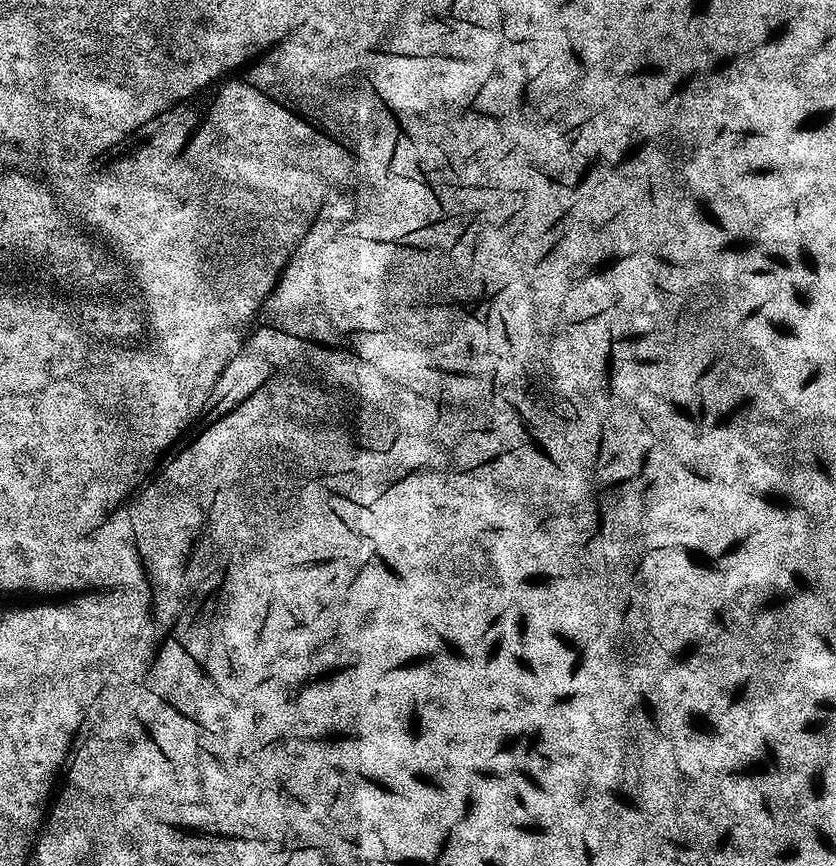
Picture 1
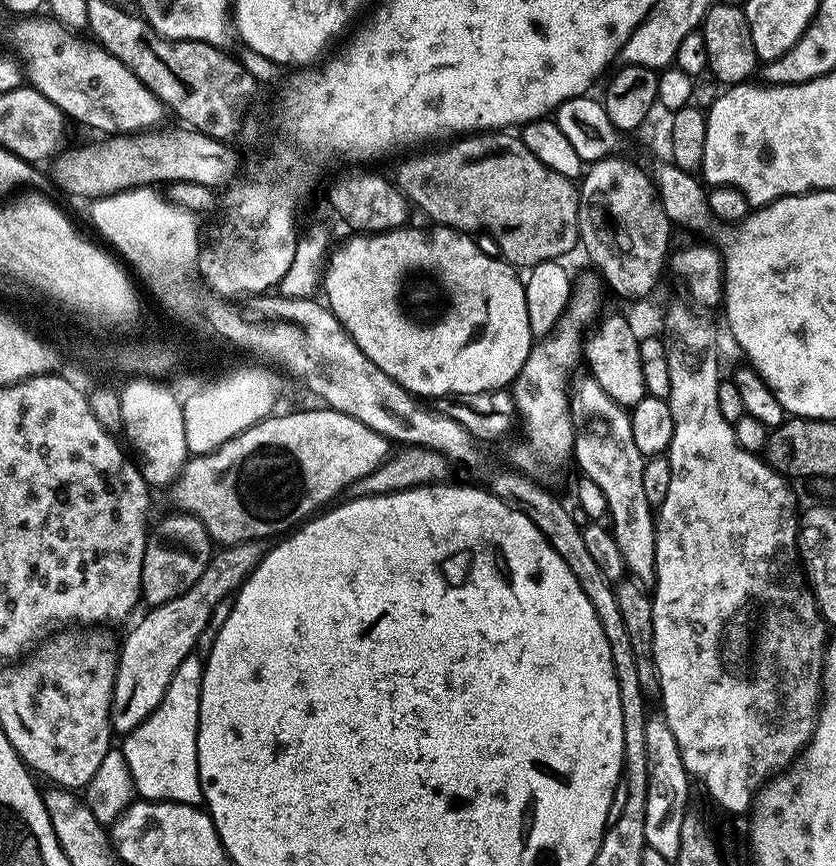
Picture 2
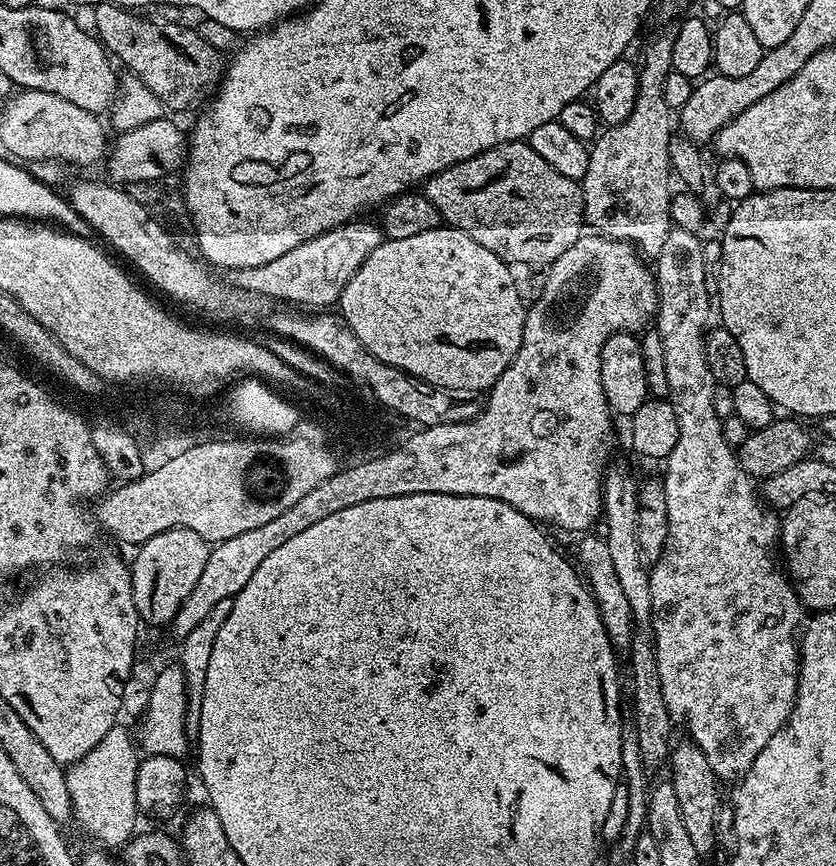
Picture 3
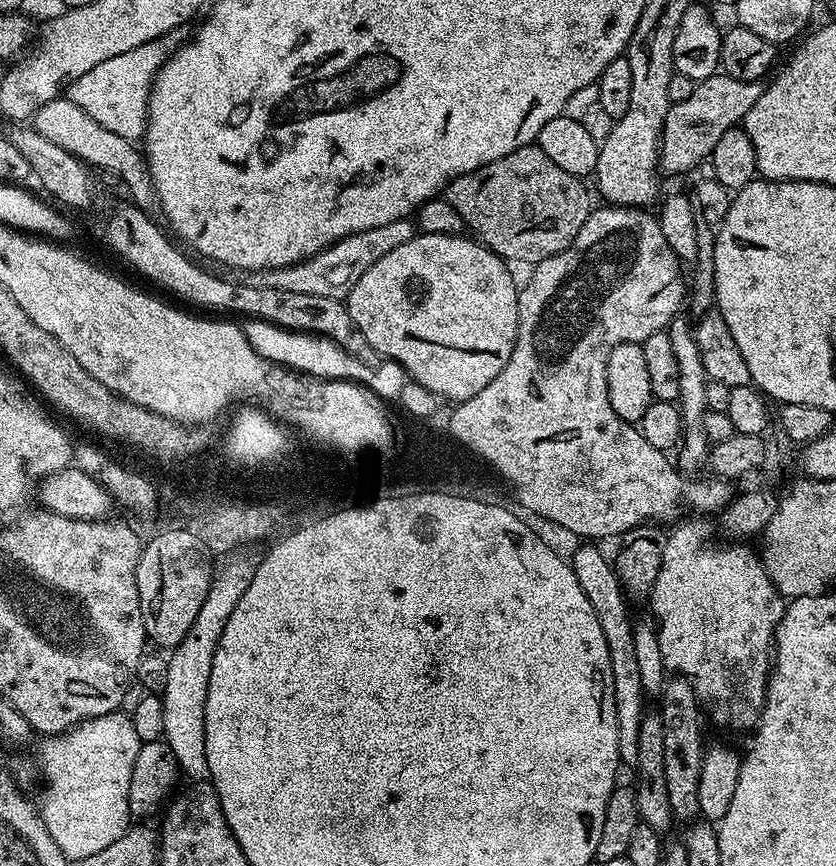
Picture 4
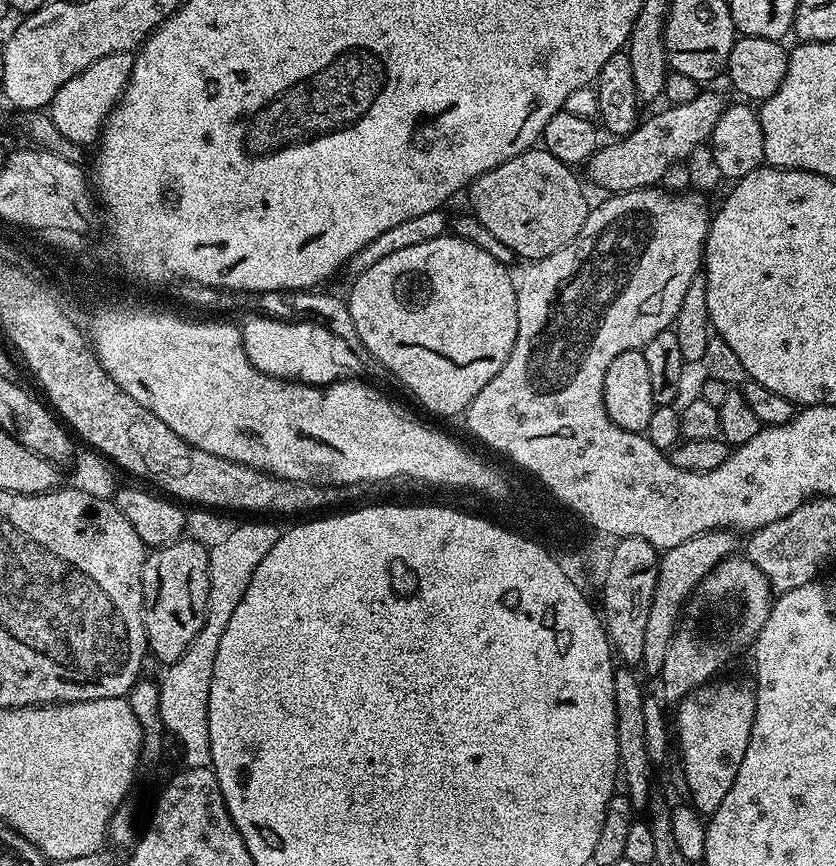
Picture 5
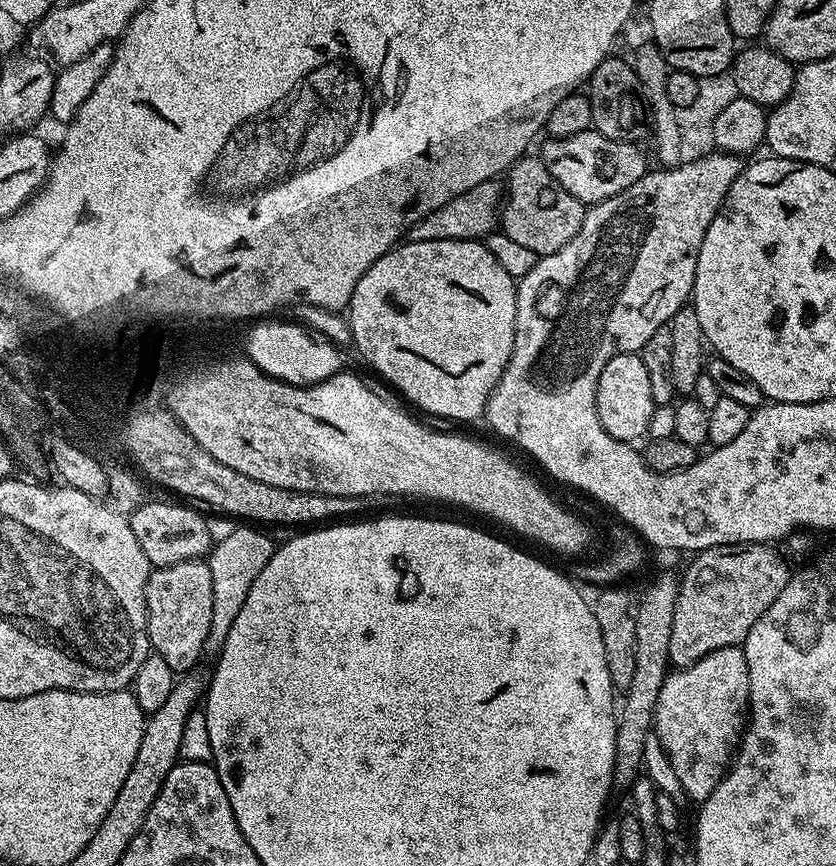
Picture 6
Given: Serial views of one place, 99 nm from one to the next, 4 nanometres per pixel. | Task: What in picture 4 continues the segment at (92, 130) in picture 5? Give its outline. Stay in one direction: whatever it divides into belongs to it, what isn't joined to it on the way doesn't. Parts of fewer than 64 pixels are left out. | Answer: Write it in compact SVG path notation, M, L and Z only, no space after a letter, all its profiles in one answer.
M189 25L175 27L158 39L146 42L142 47L135 47L125 54L108 58L70 84L66 90L67 97L106 130L111 130L127 140L141 139L147 124L152 81L155 80L161 65L182 45L188 43L191 37L192 30Z

